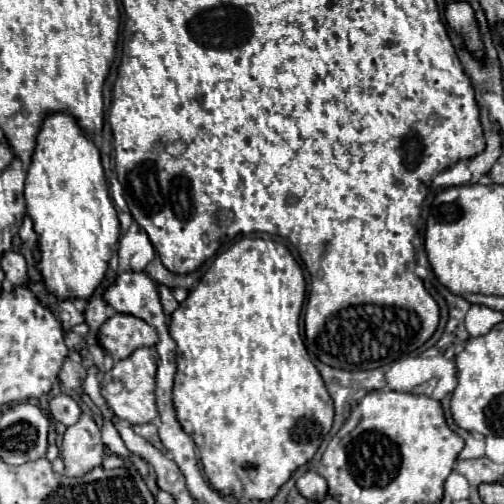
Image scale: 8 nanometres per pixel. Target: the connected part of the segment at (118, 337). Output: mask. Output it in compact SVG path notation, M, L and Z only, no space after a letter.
M115 314L99 330L99 342L115 362L129 358L137 348L155 346L157 340L155 328L131 314Z

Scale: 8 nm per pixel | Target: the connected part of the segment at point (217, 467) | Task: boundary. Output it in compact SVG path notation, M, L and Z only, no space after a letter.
M246 236L213 260L195 290L171 314L169 332L176 342L177 357L173 386L177 420L199 448L203 470L221 494L271 500L291 474L313 458L331 430L333 402L299 334L303 302L305 276L287 246Z

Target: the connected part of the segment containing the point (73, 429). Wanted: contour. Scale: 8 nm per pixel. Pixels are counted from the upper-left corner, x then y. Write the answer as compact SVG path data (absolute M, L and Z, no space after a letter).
M83 414L77 424L69 426L63 436L61 456L65 460L65 476L77 478L101 466L105 454L105 444L101 442L101 430L97 424Z

